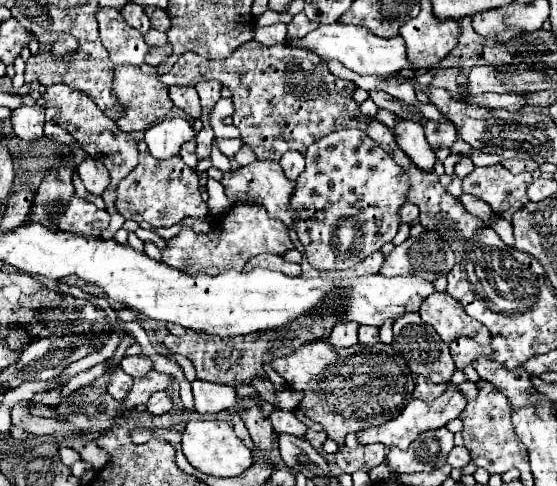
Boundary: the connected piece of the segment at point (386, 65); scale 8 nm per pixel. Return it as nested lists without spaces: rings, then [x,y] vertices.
[[[340,22],[320,26],[318,30],[308,34],[306,38],[302,38],[302,42],[308,46],[306,50],[316,52],[322,60],[328,60],[328,58],[340,60],[346,68],[350,68],[352,72],[362,74],[362,76],[392,76],[392,74],[398,74],[400,70],[414,68],[408,62],[408,54],[406,54],[402,36],[378,38],[364,26],[346,26]]]

